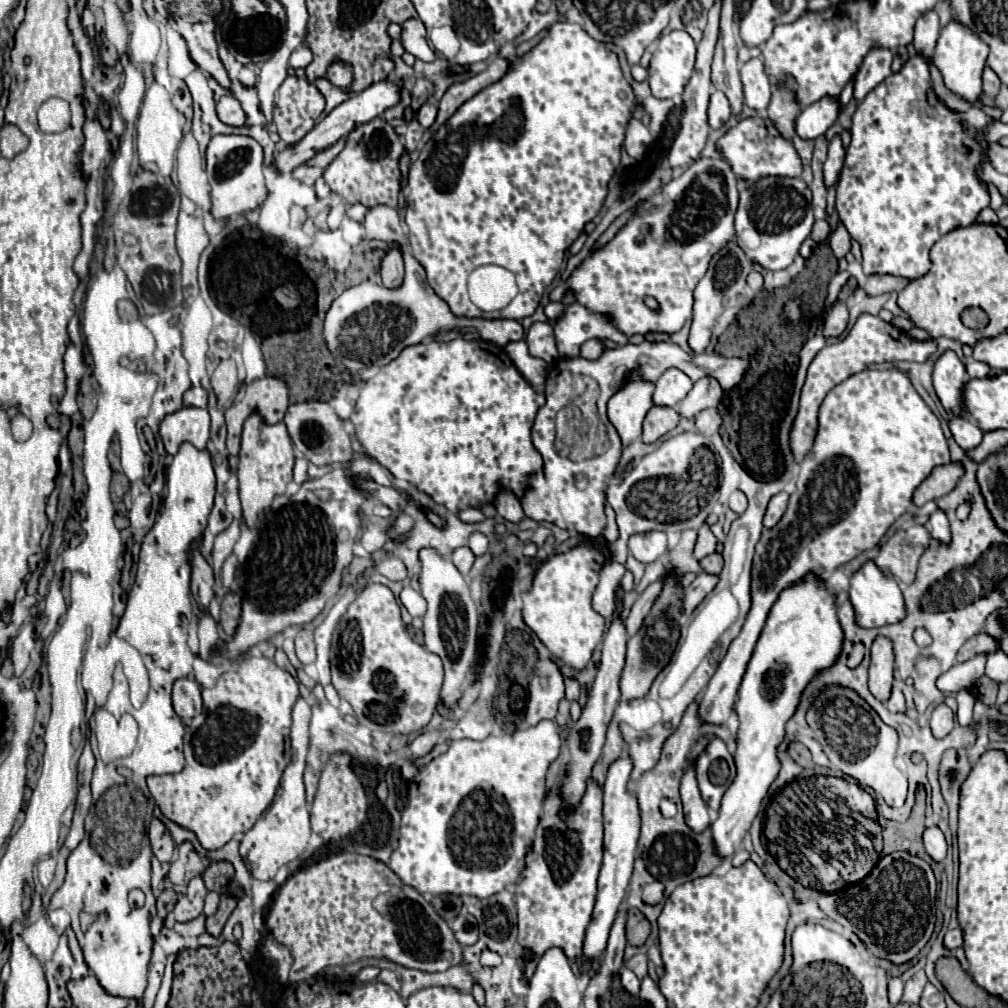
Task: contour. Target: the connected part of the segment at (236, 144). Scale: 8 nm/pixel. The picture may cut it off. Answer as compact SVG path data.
M216 135L206 149L206 173L212 197L212 215L216 221L226 221L234 215L254 211L266 197L264 185L264 151L260 143L244 135Z

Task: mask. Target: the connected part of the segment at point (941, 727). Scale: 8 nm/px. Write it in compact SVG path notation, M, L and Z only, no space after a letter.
M940 703L938 707L934 707L930 717L930 729L934 737L946 737L954 729L954 713L948 705Z

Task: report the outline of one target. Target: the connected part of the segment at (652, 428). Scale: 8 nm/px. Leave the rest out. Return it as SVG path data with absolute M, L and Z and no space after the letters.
M652 407L644 419L644 431L642 431L642 441L644 443L654 443L668 431L676 427L678 415L672 407Z

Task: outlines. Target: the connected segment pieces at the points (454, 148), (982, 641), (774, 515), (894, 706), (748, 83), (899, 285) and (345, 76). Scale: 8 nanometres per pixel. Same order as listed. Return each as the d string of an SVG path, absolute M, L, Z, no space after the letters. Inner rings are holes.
M554 23L550 27L550 33L530 53L516 59L510 65L510 71L500 81L488 85L486 89L476 93L472 99L462 103L456 109L456 113L444 125L440 125L436 133L430 135L430 139L422 145L416 161L412 161L410 171L408 171L408 199L406 199L408 243L412 247L414 257L420 261L420 265L424 267L424 271L428 275L430 287L436 291L438 297L442 297L448 303L450 311L456 317L482 317L484 315L484 311L476 309L476 305L468 299L466 281L468 281L468 275L476 267L488 265L488 263L502 265L516 275L518 295L512 299L512 303L506 309L494 311L486 317L490 317L490 319L498 319L498 317L524 319L524 317L534 313L534 309L538 307L538 303L542 299L544 289L556 277L560 263L564 261L564 253L578 239L578 235L584 231L584 225L590 223L598 215L598 211L602 209L602 205L608 197L608 183L614 177L616 167L620 165L624 131L626 131L626 125L630 121L634 101L636 101L634 91L632 91L630 83L624 79L620 63L618 63L618 55L614 51L608 51L600 41L592 39L578 23Z
M978 633L976 637L972 637L972 639L958 651L958 661L966 661L966 659L978 655L978 653L990 653L992 649L998 649L998 643L996 643L992 637L984 635L984 633Z
M778 493L778 495L774 495L774 499L770 499L770 503L768 503L768 511L766 511L766 515L764 515L764 527L766 529L772 529L772 527L776 527L776 523L784 517L784 513L786 513L786 507L788 507L788 493Z
M894 683L892 693L890 693L890 699L886 701L886 707L888 707L892 713L894 713L894 711L904 713L906 705L904 705L904 695L902 695L902 689L900 689L900 685L898 685L898 683Z
M750 59L740 69L742 83L744 83L744 99L746 105L764 113L770 103L770 79L764 71L762 59Z
M872 275L872 277L866 279L864 291L866 291L870 297L876 297L876 295L892 293L892 291L898 291L898 293L900 293L906 285L908 285L908 279L904 279L904 277L894 277L894 275Z
M332 63L326 75L332 83L338 83L338 87L344 87L352 81L352 71L348 69L348 65L340 65L340 63Z

